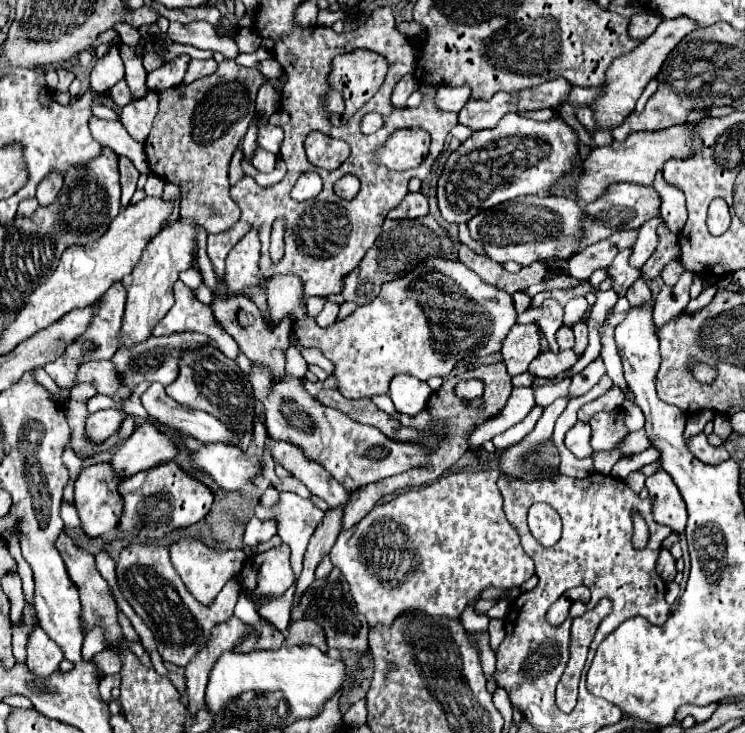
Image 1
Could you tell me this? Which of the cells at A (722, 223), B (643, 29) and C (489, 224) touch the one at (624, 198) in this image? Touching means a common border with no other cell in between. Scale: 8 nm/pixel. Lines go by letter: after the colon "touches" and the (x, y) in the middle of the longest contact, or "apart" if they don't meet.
A: apart
B: apart
C: touches (580, 229)

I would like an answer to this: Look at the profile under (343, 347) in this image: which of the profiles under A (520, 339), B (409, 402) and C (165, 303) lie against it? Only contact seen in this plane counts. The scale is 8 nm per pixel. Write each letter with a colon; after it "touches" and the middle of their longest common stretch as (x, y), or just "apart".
A: touches (505, 337)
B: touches (404, 373)
C: apart

